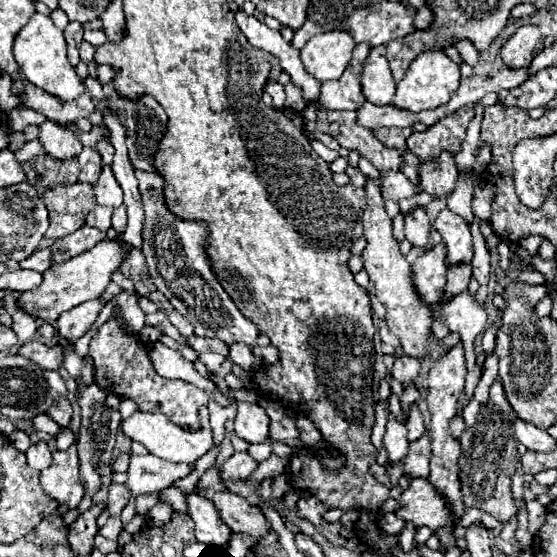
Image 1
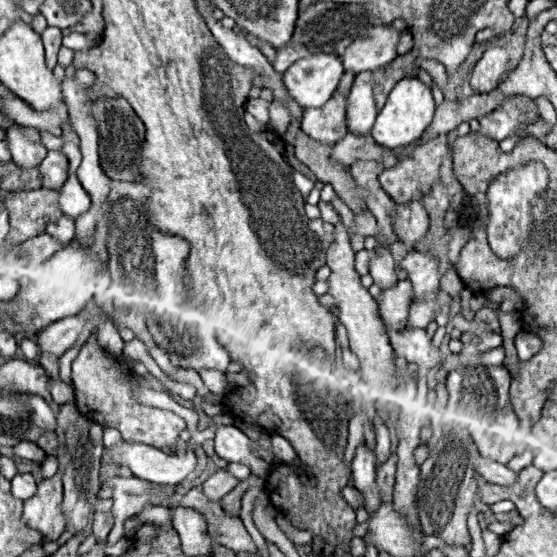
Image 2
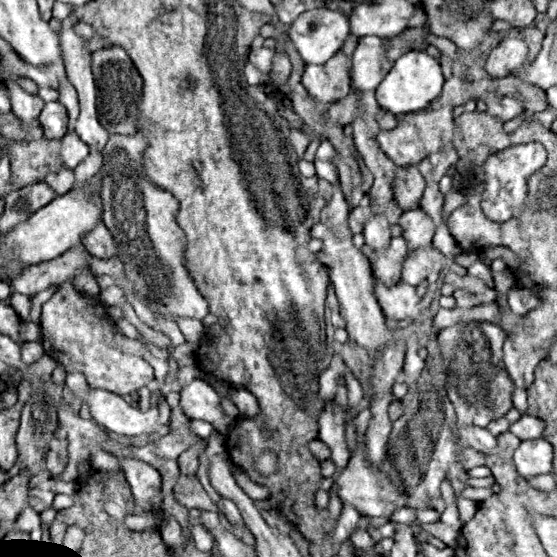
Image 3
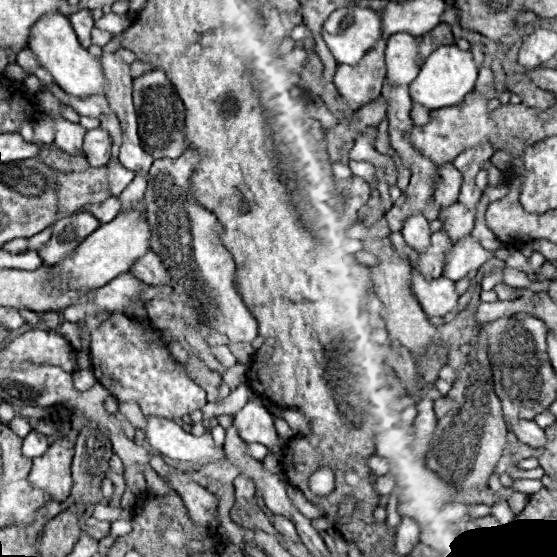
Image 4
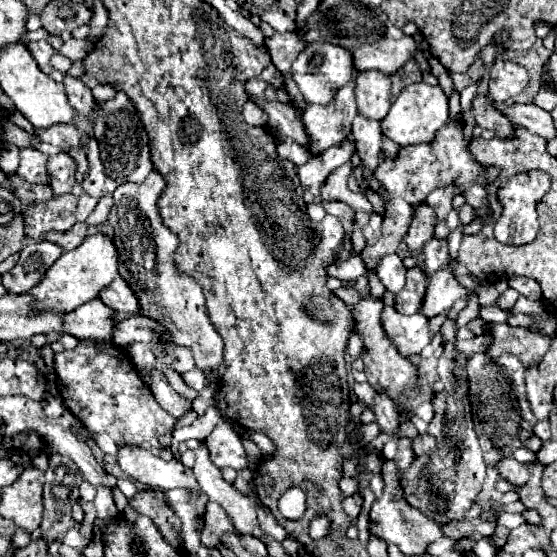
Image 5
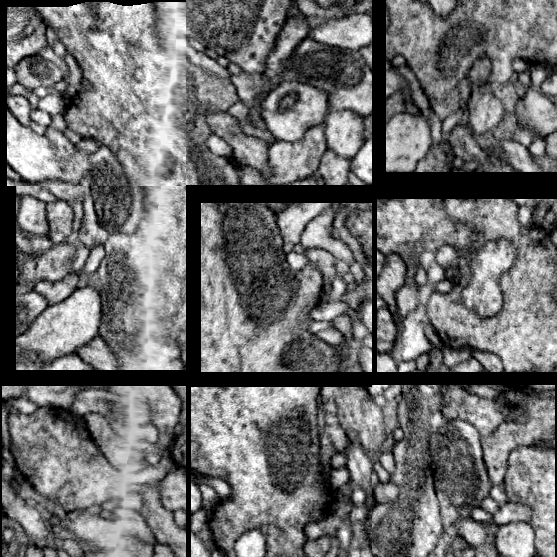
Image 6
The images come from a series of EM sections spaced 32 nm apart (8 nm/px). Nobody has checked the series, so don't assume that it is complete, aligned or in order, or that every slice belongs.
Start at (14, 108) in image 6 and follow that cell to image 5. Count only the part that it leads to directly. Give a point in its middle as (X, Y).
(42, 51)

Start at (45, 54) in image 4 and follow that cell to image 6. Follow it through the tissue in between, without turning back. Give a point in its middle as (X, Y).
(32, 156)

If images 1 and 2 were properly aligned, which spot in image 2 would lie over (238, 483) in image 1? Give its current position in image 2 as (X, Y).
(222, 497)

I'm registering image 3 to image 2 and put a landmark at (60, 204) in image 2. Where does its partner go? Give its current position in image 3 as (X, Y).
(60, 154)

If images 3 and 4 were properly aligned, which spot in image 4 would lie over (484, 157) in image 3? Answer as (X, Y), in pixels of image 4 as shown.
(519, 150)

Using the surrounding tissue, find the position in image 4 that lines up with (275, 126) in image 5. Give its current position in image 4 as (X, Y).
(303, 86)

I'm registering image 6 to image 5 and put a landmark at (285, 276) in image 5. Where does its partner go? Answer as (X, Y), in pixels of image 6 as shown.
(264, 334)

